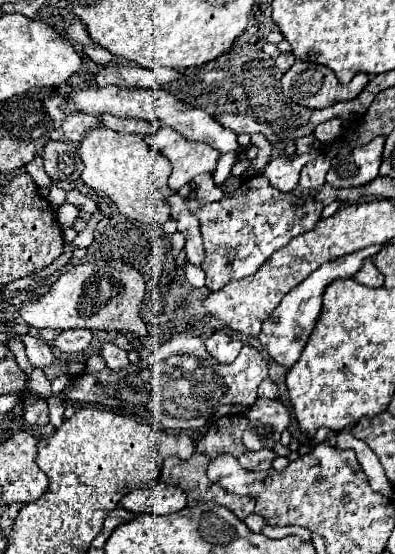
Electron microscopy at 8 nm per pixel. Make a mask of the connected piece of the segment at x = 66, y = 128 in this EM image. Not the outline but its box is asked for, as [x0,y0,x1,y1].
[61,112,101,142]

